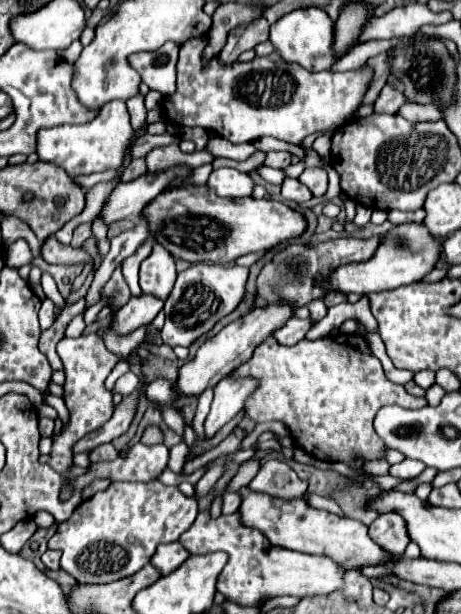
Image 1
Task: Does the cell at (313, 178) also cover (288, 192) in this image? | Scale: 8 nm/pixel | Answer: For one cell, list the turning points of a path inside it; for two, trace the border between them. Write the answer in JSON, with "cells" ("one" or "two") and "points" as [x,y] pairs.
{"cells":"two","points":[[298,179],[301,183],[303,183],[303,185],[306,185],[311,190],[311,193],[313,193],[314,196]]}

